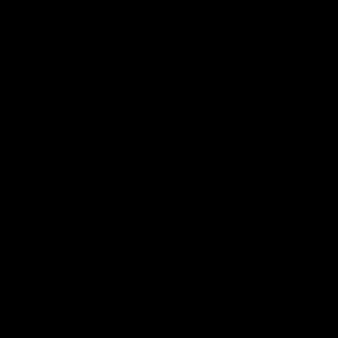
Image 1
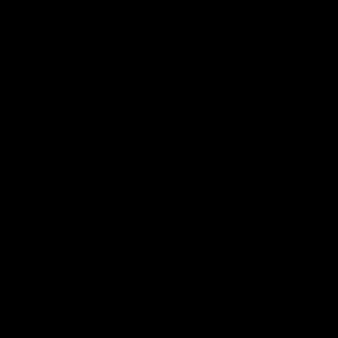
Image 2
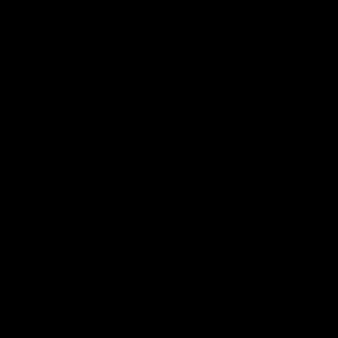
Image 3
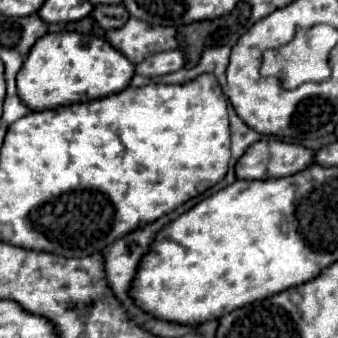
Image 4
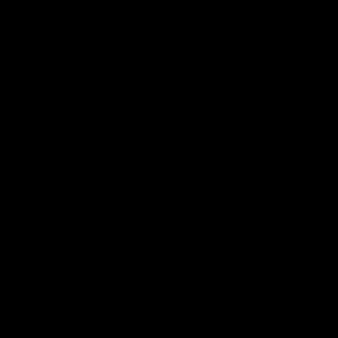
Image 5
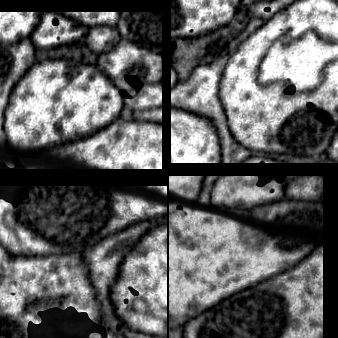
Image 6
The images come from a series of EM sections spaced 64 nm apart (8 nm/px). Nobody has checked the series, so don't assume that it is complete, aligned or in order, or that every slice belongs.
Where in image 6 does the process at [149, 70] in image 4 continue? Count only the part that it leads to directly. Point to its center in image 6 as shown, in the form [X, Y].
[152, 97]

